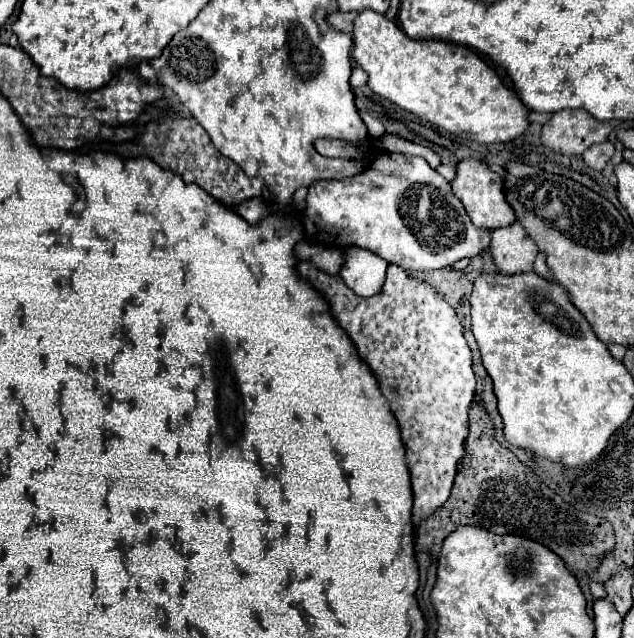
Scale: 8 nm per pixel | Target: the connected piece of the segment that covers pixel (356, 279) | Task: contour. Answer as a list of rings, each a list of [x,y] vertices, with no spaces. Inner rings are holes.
[[[349,247],[343,253],[343,267],[339,275],[343,277],[345,285],[353,289],[359,297],[371,297],[379,293],[385,281],[387,261],[369,249]]]

